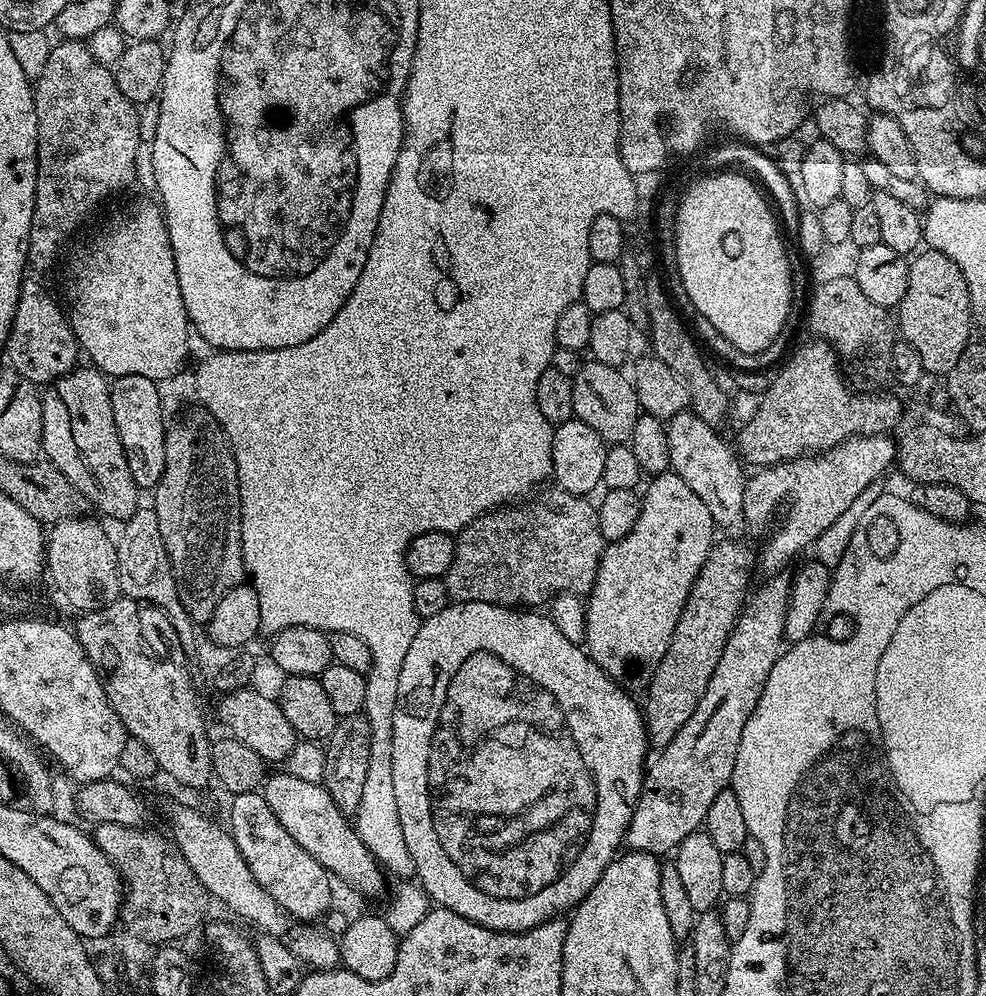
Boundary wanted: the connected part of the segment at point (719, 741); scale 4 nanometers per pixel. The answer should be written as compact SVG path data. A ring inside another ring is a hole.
M781 570L769 575L767 579L757 592L755 589L744 601L744 609L740 611L740 617L722 650L722 658L718 658L718 666L714 669L714 674L710 674L710 686L706 686L706 694L698 702L698 710L690 714L686 726L682 726L682 730L674 734L669 744L659 749L657 756L660 757L653 764L651 761L647 765L644 791L640 794L640 801L636 803L626 837L627 847L633 852L675 853L676 847L703 825L706 810L710 810L714 798L718 798L718 794L722 794L722 790L732 783L734 758L738 758L742 729L745 728L750 714L754 714L754 706L758 706L758 698L762 698L766 678L770 678L770 670L774 670L774 662L779 658L785 643L784 626L792 576Z

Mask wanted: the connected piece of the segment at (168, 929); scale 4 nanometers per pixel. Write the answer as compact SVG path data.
M102 822L94 828L96 845L102 850L102 854L106 854L106 858L110 858L126 889L120 905L119 923L125 933L136 935L155 946L180 942L183 936L190 935L200 923L205 923L204 915L208 912L210 895L206 886L198 880L187 864L186 858L181 856L179 849L167 835L159 836L156 832L143 832L144 830L140 826L131 828L118 822Z

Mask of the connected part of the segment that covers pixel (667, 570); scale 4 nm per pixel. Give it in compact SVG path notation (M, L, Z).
M661 472L647 482L648 489L642 492L640 513L634 526L621 540L611 541L605 547L594 586L584 605L586 634L583 647L606 675L625 685L643 685L651 680L658 662L662 662L662 654L666 654L666 646L670 646L674 626L678 626L686 598L700 577L702 566L712 549L712 535L718 532L718 525L710 518L710 510L706 510L702 498L698 498L698 494L694 494L694 490L690 490L690 486L686 486L676 472Z

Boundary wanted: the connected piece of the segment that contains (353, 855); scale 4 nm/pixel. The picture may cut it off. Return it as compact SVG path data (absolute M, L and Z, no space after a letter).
M280 770L267 777L262 785L266 798L266 806L274 810L274 818L286 826L290 838L310 854L337 881L345 880L356 892L364 896L376 896L384 888L386 873L366 850L362 838L358 838L353 821L330 798L323 784L305 782L302 778L294 778L287 770Z

